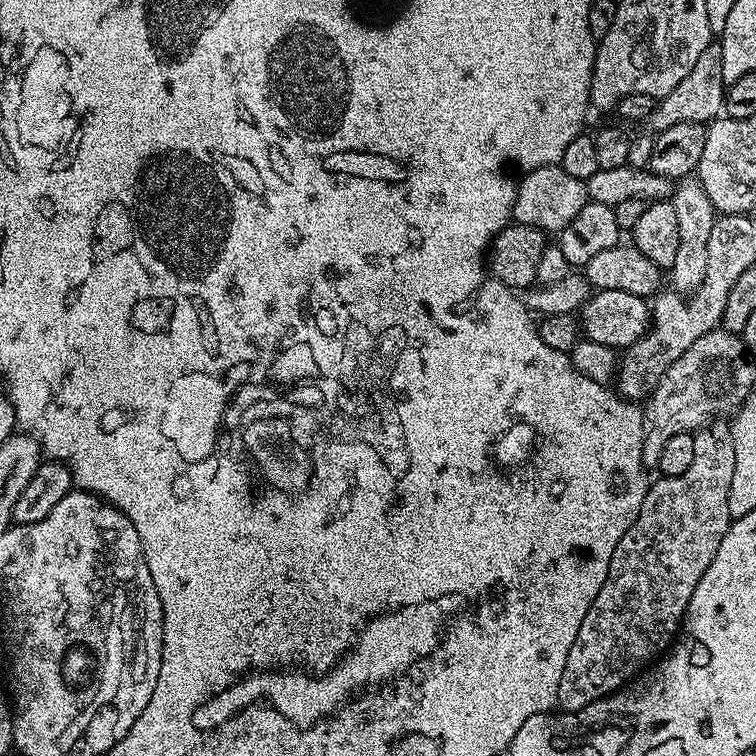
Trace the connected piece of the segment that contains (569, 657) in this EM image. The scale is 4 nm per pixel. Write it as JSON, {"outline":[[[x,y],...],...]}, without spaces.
{"outline":[[[717,418],[695,433],[694,459],[686,474],[656,478],[649,483],[642,510],[638,510],[638,518],[630,530],[622,534],[614,558],[610,558],[606,582],[602,582],[598,598],[594,598],[590,610],[586,610],[586,618],[582,618],[582,626],[578,626],[578,638],[574,638],[570,654],[566,654],[562,682],[558,682],[559,711],[577,712],[590,706],[590,702],[598,702],[603,696],[620,691],[673,643],[694,594],[694,586],[702,582],[702,574],[706,574],[710,562],[714,562],[714,554],[718,554],[718,546],[722,546],[722,538],[734,519],[728,505],[733,478],[732,425],[727,419]]]}

